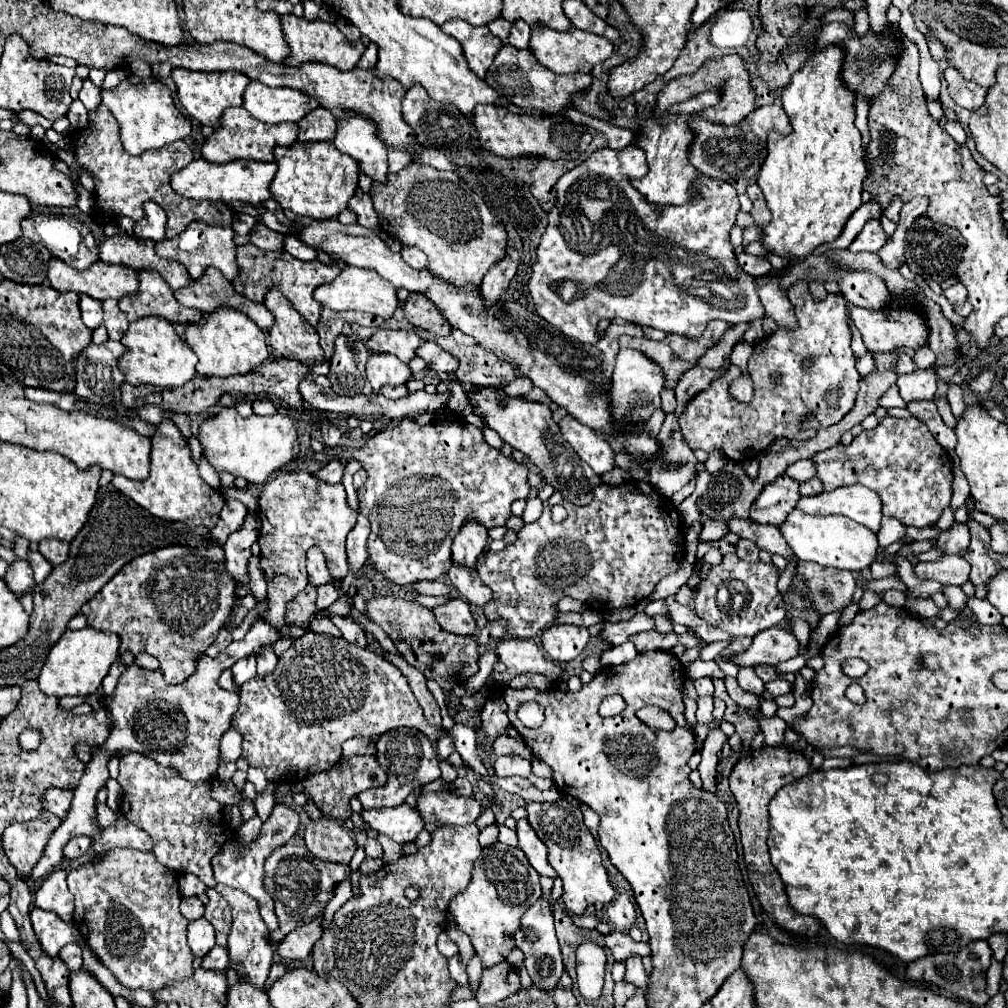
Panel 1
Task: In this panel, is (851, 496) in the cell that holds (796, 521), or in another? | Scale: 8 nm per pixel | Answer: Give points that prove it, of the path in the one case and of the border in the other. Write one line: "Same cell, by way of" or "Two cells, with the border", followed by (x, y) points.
Two cells, with the border (797, 508), (803, 513), (812, 516), (839, 514), (864, 525), (869, 531), (877, 534)

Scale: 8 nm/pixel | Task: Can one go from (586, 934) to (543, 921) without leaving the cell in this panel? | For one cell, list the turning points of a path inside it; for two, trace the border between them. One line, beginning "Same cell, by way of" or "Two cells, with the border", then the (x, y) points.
Two cells, with the border (552, 910), (552, 912), (554, 913), (554, 926), (556, 929), (556, 934), (558, 937), (558, 942), (562, 953), (562, 960), (566, 972)

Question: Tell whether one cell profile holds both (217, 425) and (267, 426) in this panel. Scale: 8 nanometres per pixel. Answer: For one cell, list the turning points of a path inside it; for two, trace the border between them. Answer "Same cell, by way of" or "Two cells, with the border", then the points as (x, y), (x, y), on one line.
Same cell, by way of (242, 441)

